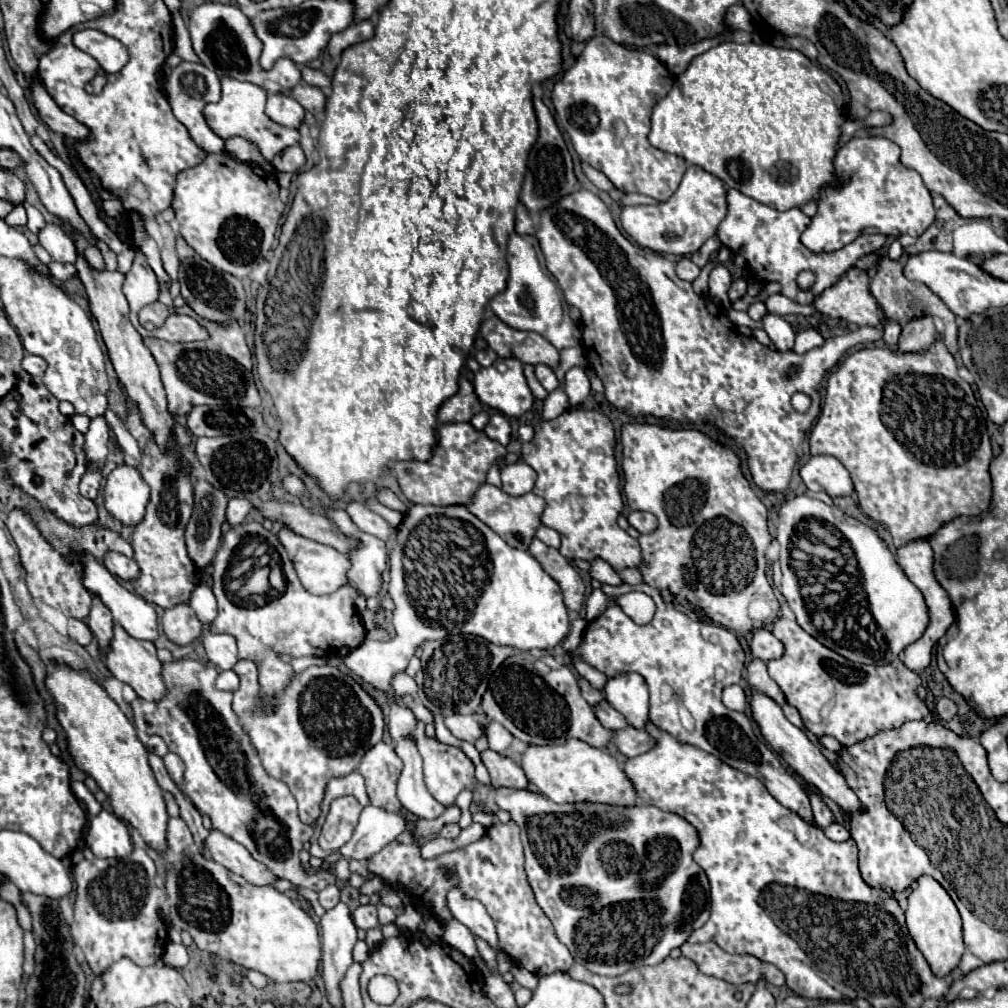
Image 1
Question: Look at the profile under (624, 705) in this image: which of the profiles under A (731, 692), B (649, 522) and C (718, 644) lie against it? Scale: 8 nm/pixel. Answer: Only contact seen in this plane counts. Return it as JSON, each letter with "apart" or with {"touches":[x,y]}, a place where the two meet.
{"A":"apart","B":"apart","C":{"touches":[644,682]}}

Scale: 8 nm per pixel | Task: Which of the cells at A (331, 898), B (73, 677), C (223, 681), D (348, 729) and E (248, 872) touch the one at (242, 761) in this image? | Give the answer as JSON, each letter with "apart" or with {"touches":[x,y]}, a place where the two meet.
{"A":{"touches":[326,886]},"B":{"touches":[136,731]},"C":{"touches":[219,688]},"D":{"touches":[263,766]},"E":{"touches":[246,850]}}

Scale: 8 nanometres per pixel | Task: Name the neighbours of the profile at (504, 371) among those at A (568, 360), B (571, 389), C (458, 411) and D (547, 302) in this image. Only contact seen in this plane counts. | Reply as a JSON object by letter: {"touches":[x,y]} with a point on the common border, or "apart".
{"A":"apart","B":"apart","C":{"touches":[476,394]},"D":"apart"}

